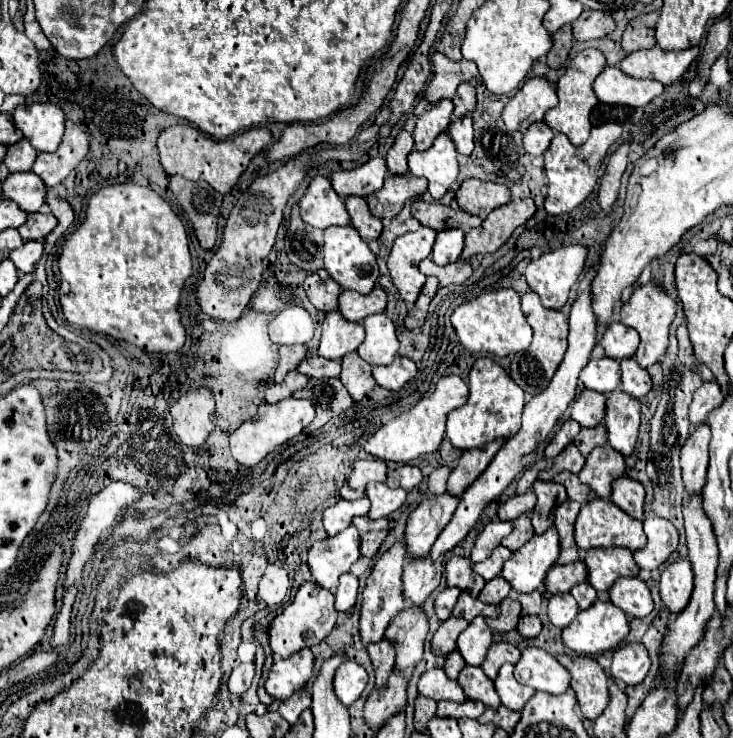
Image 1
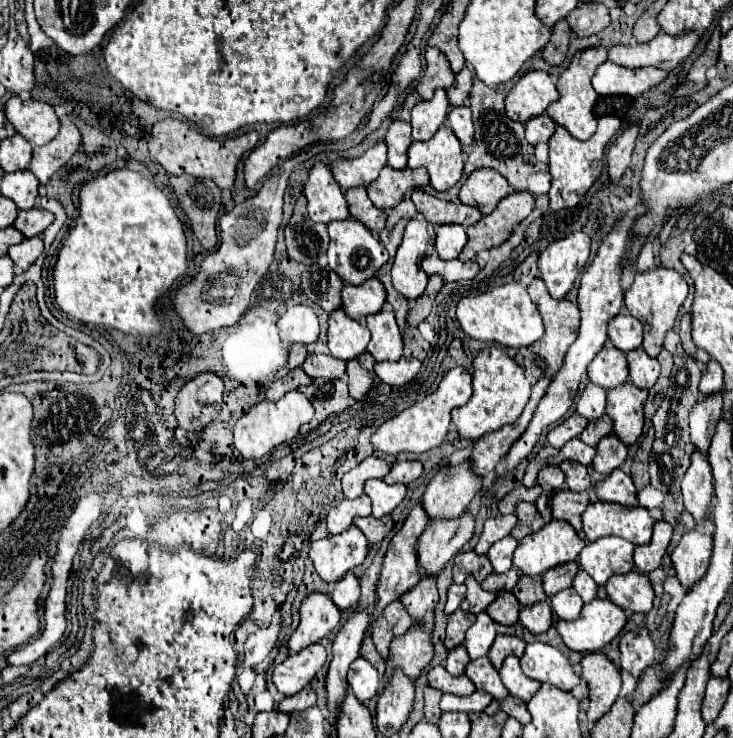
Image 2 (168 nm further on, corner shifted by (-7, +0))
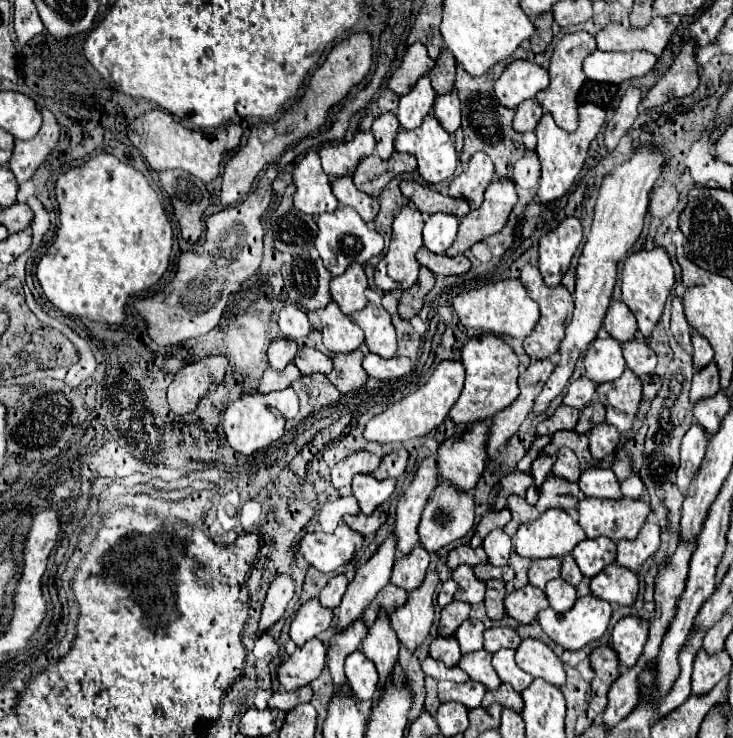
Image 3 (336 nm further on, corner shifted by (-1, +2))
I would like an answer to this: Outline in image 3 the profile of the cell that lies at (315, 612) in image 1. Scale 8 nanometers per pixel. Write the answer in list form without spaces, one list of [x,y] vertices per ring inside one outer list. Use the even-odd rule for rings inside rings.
[[[311,598],[297,610],[295,620],[291,622],[289,636],[297,646],[303,646],[307,640],[325,632],[331,620],[333,620],[333,612],[329,608],[323,608],[317,598]]]

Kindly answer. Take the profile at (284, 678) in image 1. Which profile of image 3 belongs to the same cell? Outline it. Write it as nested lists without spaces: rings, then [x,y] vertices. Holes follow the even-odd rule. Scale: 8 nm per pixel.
[[[319,638],[309,640],[305,646],[297,648],[293,656],[277,668],[279,684],[285,690],[297,690],[321,676],[325,666],[325,644]]]

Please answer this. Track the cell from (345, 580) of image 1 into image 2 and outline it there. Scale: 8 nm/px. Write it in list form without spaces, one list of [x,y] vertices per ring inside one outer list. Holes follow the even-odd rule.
[[[349,572],[345,578],[341,578],[341,580],[335,584],[333,592],[331,592],[331,598],[333,598],[333,602],[335,602],[335,606],[337,606],[339,610],[351,610],[351,608],[355,608],[357,602],[359,602],[359,596],[361,596],[359,580],[357,580],[357,576],[351,574],[351,572]]]

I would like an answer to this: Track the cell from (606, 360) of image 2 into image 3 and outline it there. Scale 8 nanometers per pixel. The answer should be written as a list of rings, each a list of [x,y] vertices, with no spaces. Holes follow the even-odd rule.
[[[613,338],[593,340],[585,352],[583,364],[585,364],[587,378],[591,378],[597,384],[617,380],[625,370],[621,346]]]

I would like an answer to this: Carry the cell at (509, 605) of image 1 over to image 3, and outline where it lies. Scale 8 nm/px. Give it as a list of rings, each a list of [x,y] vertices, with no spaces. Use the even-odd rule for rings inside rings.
[[[487,580],[487,592],[485,592],[485,608],[487,608],[487,616],[491,620],[501,620],[505,614],[503,608],[503,598],[505,598],[505,584],[503,580]]]

